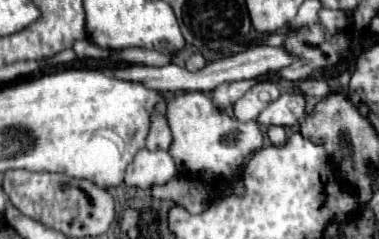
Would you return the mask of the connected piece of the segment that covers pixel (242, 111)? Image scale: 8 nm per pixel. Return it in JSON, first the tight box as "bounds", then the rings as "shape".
{"bounds":[234,81,280,121],"shape":[[[268,81],[266,83],[258,83],[256,87],[252,87],[244,97],[240,97],[234,103],[234,115],[236,115],[236,119],[240,119],[240,121],[254,121],[264,111],[264,107],[268,105],[264,93],[270,91],[266,85],[272,85],[272,101],[280,95],[280,91],[276,89],[274,83],[268,83]]]}

